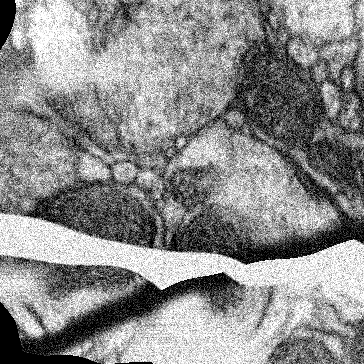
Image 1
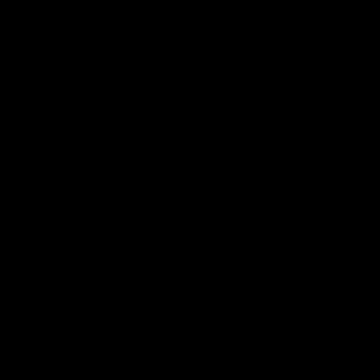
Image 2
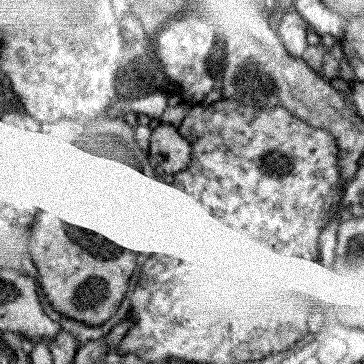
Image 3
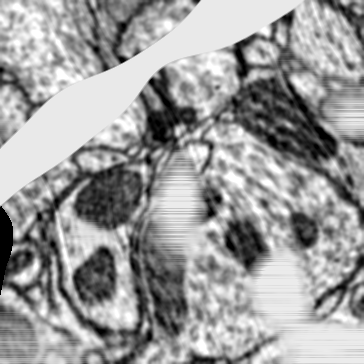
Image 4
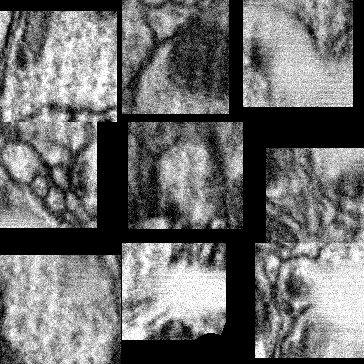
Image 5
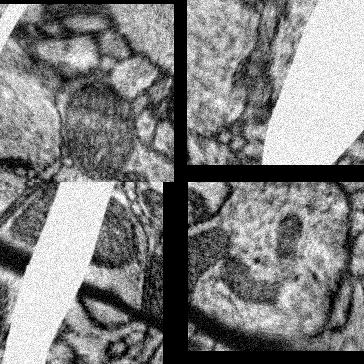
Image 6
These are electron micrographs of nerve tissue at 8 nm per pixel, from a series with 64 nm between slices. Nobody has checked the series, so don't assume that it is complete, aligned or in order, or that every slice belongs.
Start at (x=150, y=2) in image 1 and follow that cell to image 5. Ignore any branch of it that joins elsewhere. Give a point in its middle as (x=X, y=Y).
(x=184, y=165)

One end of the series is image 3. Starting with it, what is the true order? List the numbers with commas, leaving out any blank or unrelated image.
3, 5, 4, 6, 1

